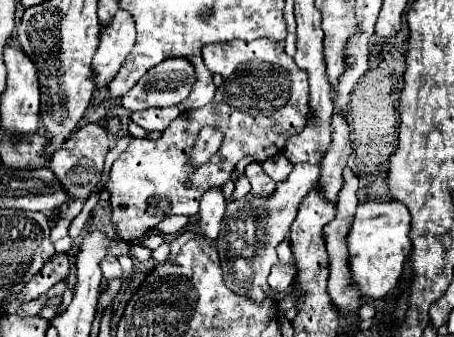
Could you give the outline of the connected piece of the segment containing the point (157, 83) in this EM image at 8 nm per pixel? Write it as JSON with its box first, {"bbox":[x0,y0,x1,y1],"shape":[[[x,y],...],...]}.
{"bbox":[121,57,195,111],"shape":[[[175,57],[159,63],[147,75],[143,75],[133,89],[121,97],[121,105],[129,111],[141,111],[149,107],[179,105],[189,97],[195,83],[195,69],[189,61]]]}

